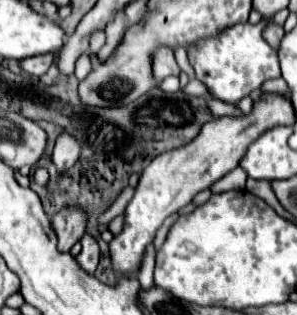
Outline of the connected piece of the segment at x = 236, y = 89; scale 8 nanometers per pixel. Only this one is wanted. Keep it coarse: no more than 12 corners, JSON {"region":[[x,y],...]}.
{"region":[[239,23],[189,49],[197,79],[235,103],[281,77],[257,25]]}

